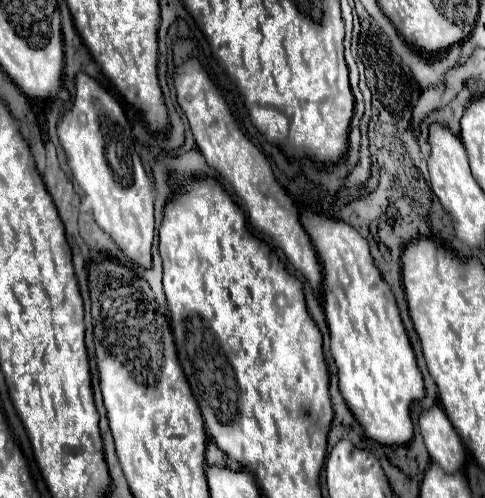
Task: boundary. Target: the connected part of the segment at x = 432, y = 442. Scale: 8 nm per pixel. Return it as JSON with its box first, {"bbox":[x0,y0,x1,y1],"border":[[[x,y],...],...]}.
{"bbox":[419,404,465,472],"border":[[[439,404],[421,412],[419,430],[433,462],[437,462],[445,472],[457,472],[463,468],[465,446]]]}

